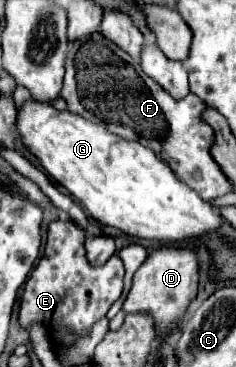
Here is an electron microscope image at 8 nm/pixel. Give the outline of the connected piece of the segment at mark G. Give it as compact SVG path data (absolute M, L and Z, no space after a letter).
M34 98L18 108L16 128L22 144L40 160L42 168L104 226L168 244L220 226L220 214L196 192L190 192L150 148L134 140L124 140L78 114L60 112L52 104L42 104Z

